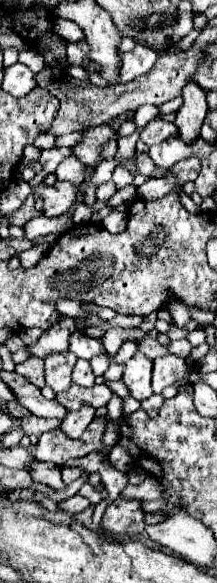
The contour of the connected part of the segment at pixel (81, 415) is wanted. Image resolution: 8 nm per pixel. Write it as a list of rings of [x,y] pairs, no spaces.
[[[84,407],[84,409],[78,409],[78,411],[70,411],[68,417],[60,423],[60,431],[70,437],[70,439],[78,439],[84,429],[90,425],[90,421],[94,419],[94,413],[96,409],[90,409],[90,407]]]

